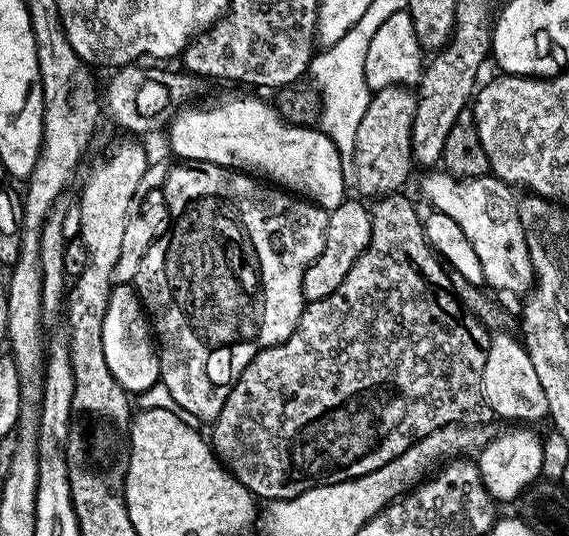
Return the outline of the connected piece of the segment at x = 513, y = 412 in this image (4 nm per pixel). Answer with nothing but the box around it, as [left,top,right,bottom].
[481,332,549,424]

